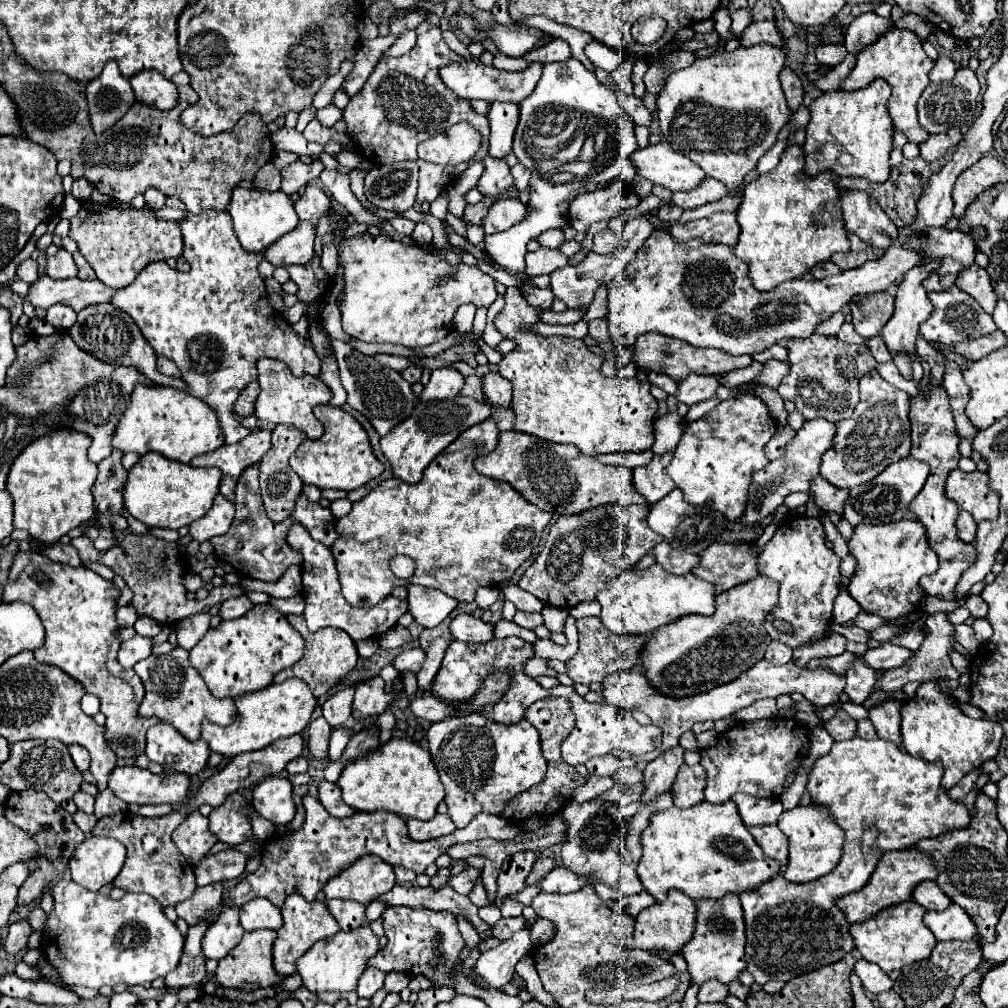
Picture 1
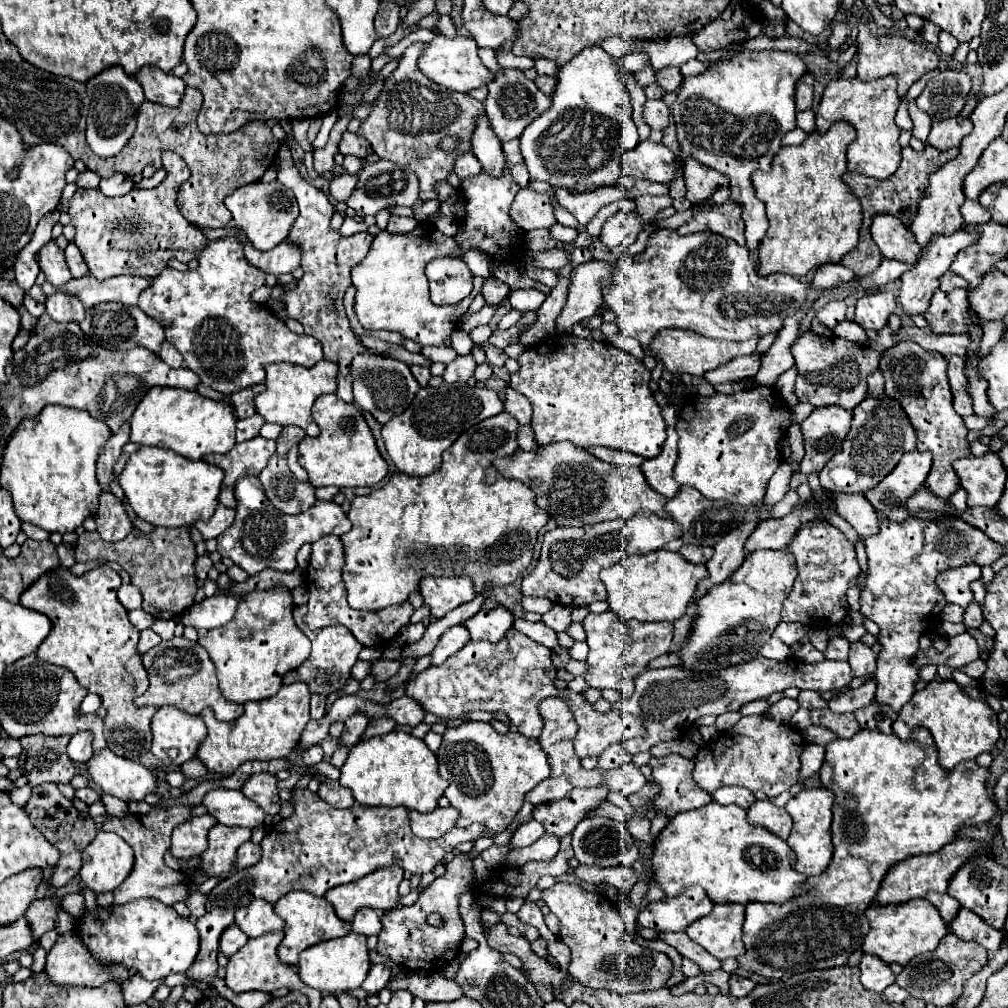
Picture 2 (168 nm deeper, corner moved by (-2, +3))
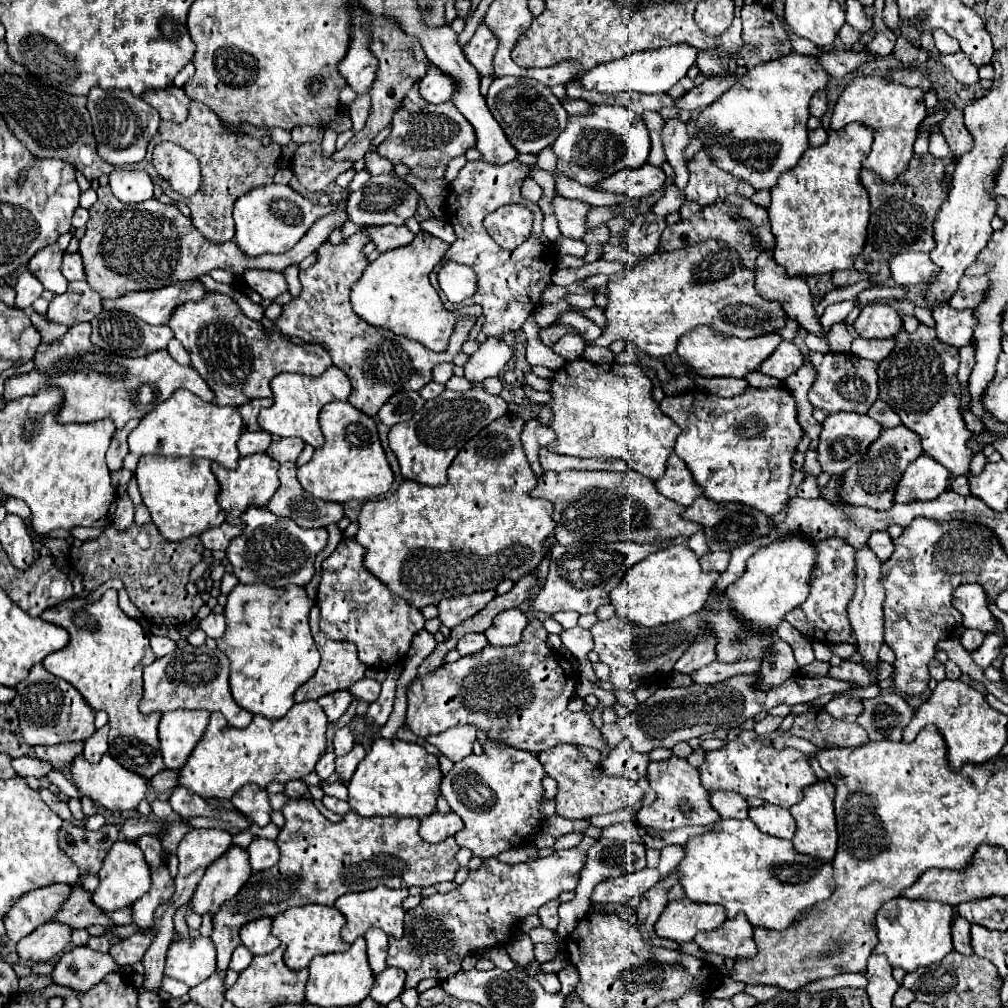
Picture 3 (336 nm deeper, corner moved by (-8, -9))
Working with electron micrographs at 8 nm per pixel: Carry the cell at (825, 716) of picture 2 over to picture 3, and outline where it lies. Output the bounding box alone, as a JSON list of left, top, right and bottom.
[790,710,868,748]

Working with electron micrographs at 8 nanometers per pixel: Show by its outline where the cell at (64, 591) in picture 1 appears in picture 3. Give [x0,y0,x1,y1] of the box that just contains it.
[40,590,164,778]

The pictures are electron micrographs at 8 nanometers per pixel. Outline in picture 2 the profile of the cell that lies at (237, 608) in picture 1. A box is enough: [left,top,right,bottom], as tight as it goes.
[182,594,238,628]

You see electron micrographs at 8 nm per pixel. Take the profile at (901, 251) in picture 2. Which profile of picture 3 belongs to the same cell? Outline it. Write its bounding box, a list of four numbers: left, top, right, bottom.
[888,252,936,286]

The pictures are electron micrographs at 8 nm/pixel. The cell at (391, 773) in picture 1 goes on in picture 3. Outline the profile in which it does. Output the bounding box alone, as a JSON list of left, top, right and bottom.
[348,738,442,818]

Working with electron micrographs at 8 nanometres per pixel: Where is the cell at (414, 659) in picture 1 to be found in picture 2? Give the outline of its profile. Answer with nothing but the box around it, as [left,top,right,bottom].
[370,660,400,682]

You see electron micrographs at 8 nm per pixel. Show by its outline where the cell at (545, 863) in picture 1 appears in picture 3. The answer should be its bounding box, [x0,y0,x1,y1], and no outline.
[386,836,596,988]

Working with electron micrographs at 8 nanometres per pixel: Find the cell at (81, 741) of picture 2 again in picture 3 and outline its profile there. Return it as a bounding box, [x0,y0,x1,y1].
[84,724,110,764]

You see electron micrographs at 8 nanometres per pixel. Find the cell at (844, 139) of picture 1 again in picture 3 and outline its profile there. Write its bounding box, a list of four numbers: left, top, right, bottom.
[830,76,926,180]

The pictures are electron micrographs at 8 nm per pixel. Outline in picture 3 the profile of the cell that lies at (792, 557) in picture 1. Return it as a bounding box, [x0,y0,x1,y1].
[786,538,856,644]

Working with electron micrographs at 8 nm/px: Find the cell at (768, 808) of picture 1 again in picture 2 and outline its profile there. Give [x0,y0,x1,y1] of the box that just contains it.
[712,786,756,808]

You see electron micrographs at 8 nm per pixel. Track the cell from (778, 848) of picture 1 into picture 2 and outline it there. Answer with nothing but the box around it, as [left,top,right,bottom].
[748,800,792,840]

